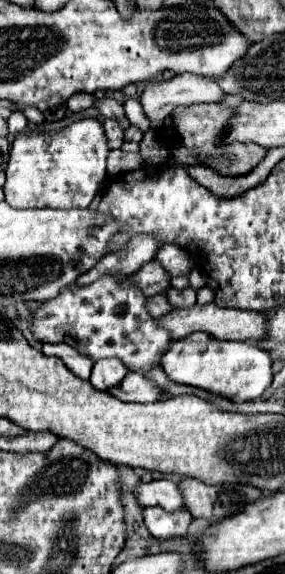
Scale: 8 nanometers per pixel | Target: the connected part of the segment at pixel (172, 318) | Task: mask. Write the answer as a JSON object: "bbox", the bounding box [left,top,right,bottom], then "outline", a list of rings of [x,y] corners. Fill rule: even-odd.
{"bbox":[157,302,269,340],"outline":[[[215,302],[209,304],[195,304],[191,308],[181,308],[181,310],[173,310],[167,316],[157,320],[159,326],[163,326],[165,330],[171,332],[173,340],[181,340],[193,332],[207,332],[219,340],[263,340],[267,338],[267,324],[269,324],[269,316],[265,312],[255,312],[255,310],[233,310],[233,308],[221,308]]]}

